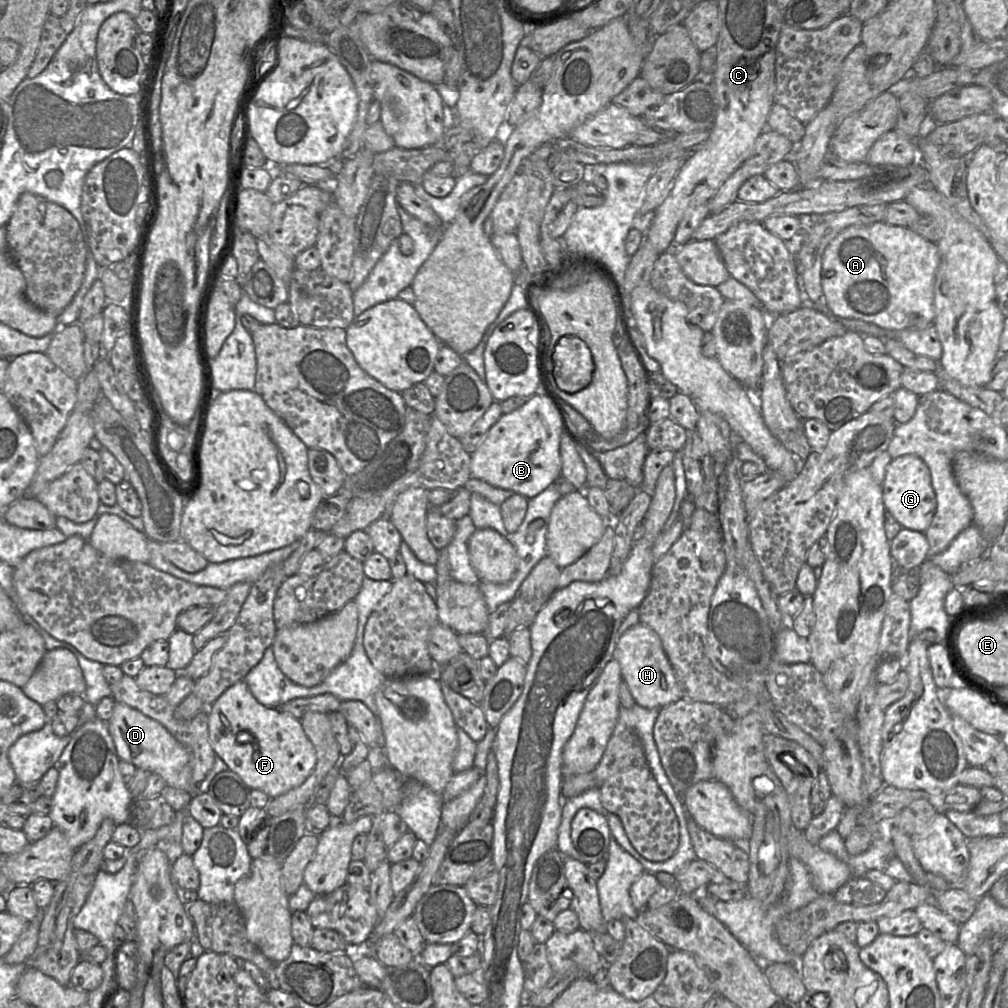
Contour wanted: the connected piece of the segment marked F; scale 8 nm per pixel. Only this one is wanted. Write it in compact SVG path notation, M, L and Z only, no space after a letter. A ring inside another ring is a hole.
M244 680L229 687L208 709L209 740L216 756L221 758L229 770L238 774L251 789L267 794L271 799L299 787L313 772L317 756L315 748L303 730L301 721L294 716L269 708L259 703ZM241 731L249 732L254 742L239 744L236 741Z

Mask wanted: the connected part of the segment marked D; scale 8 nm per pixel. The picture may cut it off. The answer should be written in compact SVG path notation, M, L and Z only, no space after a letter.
M116 701L107 726L120 760L131 763L136 768L159 774L169 787L196 793L197 786L192 781L189 750L158 721L135 708Z

